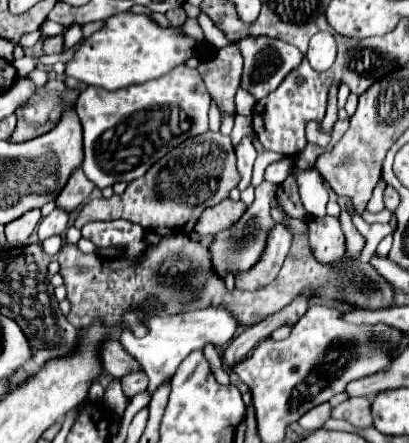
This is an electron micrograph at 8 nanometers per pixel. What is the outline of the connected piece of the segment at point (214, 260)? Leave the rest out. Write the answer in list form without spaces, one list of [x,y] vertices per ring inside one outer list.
[[[260,183],[256,187],[254,203],[244,211],[244,215],[228,231],[218,231],[214,235],[214,241],[208,245],[208,251],[210,251],[212,269],[214,269],[214,273],[220,275],[220,279],[226,279],[228,273],[232,273],[234,277],[238,273],[246,273],[254,263],[258,263],[258,259],[262,259],[268,237],[270,237],[270,231],[276,225],[272,215],[270,215],[274,195],[276,195],[276,185],[274,183]]]

